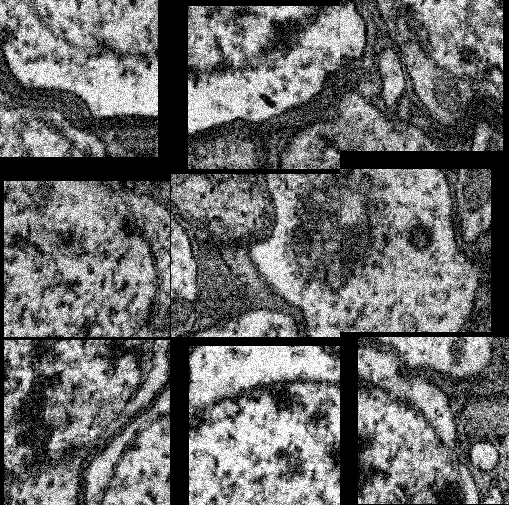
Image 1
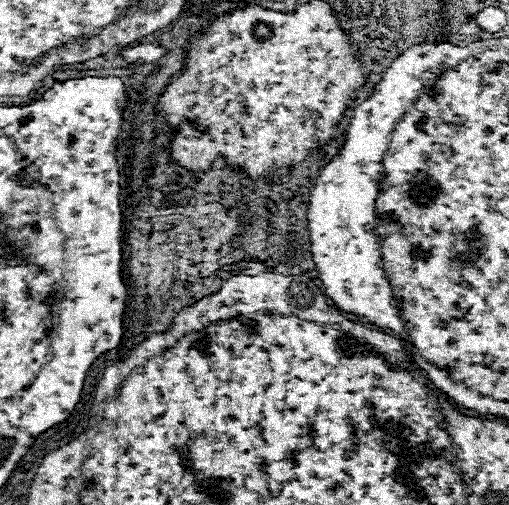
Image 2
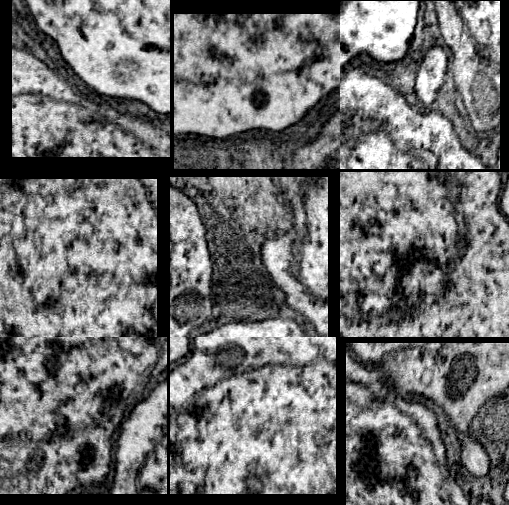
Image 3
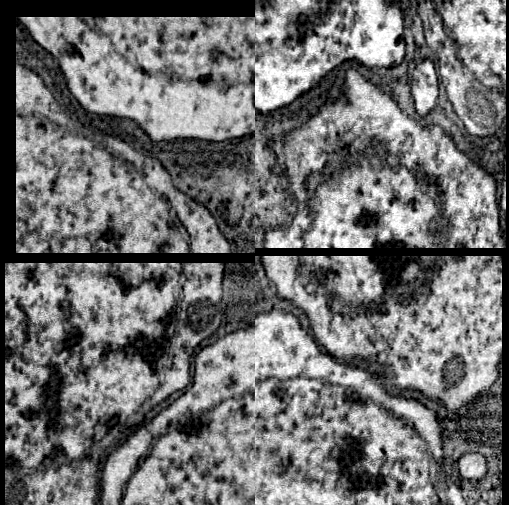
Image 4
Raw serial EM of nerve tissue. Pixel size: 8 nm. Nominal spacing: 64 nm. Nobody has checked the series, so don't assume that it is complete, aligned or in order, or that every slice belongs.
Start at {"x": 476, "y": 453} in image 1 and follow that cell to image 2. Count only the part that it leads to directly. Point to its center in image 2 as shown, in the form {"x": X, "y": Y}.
{"x": 493, "y": 19}

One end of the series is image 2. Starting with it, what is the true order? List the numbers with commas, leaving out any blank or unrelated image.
2, 1, 4, 3

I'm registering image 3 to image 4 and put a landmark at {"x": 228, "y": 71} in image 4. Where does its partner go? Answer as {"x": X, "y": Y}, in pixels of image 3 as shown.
{"x": 229, "y": 72}

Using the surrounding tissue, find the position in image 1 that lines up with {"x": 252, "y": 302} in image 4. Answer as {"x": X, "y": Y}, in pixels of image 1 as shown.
{"x": 224, "y": 297}

